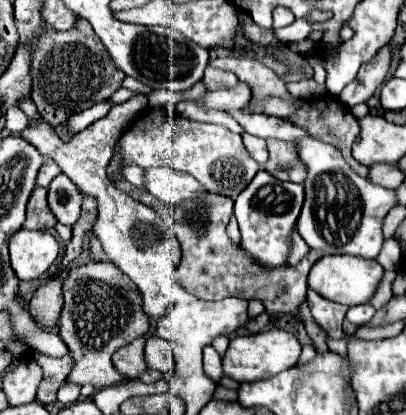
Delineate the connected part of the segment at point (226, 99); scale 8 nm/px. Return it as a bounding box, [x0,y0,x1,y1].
[201,82,251,110]

